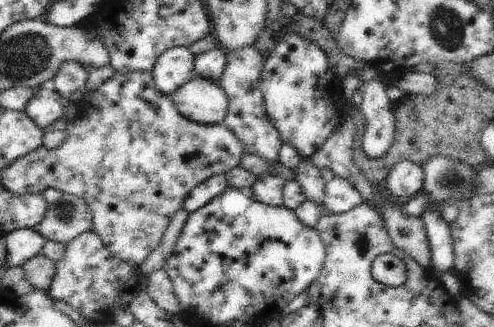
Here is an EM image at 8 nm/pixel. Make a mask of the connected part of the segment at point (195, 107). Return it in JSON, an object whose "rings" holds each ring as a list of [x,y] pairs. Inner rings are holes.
{"rings":[[[193,76],[170,96],[179,113],[190,122],[219,124],[227,113],[227,96],[215,80]]]}

